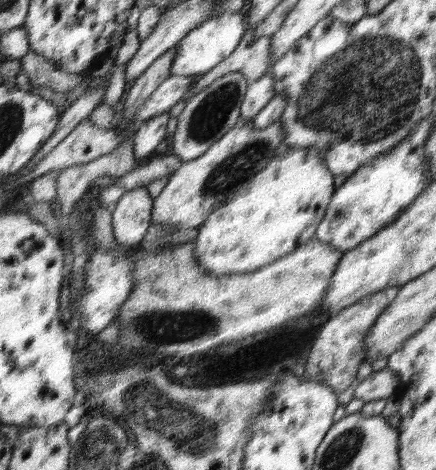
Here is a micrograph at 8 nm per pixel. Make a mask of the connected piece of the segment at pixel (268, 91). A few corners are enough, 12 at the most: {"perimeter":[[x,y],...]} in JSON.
{"perimeter":[[266,72],[250,84],[239,122],[253,120],[274,96],[274,77]]}

